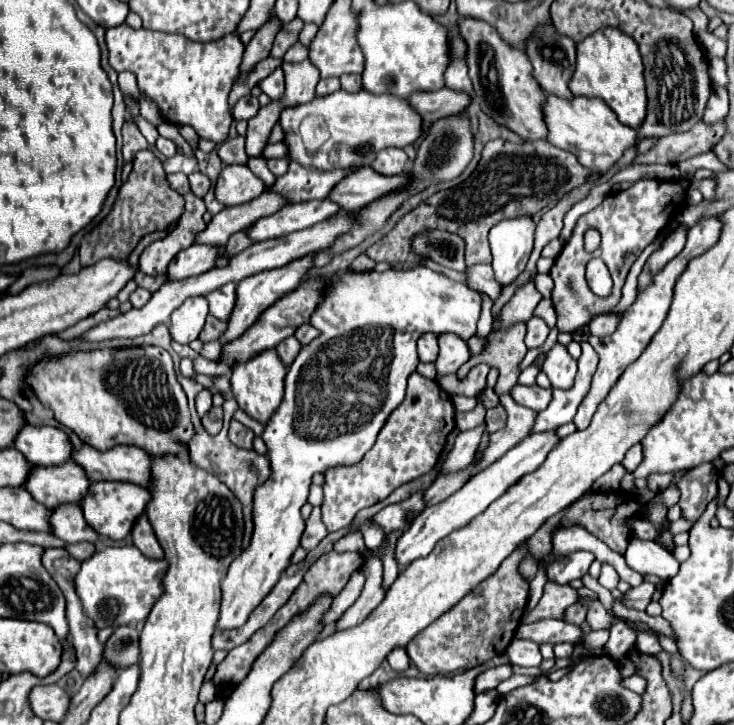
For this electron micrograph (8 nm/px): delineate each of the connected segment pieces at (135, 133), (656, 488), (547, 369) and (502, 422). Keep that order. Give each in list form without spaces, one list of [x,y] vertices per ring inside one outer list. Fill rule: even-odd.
[[[126,124],[122,128],[122,136],[124,136],[124,146],[122,146],[122,154],[124,154],[124,164],[130,164],[134,154],[138,150],[148,150],[150,144],[146,142],[146,138],[140,134],[140,130],[132,124]]]
[[[650,474],[648,476],[648,488],[658,494],[658,492],[666,490],[666,486],[670,484],[670,480],[672,480],[670,474]]]
[[[556,342],[544,358],[542,372],[550,378],[552,388],[570,388],[576,372],[576,360],[568,354],[566,346]]]
[[[498,404],[498,406],[494,406],[492,410],[486,412],[486,428],[488,428],[490,432],[502,430],[502,428],[506,426],[506,418],[508,418],[506,408],[504,408],[502,404]]]

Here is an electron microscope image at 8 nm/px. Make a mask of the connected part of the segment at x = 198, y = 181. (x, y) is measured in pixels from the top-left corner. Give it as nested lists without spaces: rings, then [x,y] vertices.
[[[202,172],[190,174],[188,180],[190,180],[190,190],[192,190],[192,194],[198,196],[198,198],[204,198],[206,192],[208,192],[208,188],[210,188],[210,180],[208,180]]]

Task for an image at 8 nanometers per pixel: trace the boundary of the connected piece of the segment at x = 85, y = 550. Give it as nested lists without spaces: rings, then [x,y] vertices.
[[[68,544],[68,546],[64,546],[64,548],[70,550],[70,554],[74,554],[76,560],[86,560],[86,558],[96,550],[94,544]]]

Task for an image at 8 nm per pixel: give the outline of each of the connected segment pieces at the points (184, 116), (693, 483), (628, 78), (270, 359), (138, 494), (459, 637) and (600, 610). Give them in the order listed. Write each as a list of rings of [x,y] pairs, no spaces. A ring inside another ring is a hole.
[[[120,24],[106,30],[108,62],[116,72],[132,72],[138,88],[160,110],[162,118],[172,124],[192,126],[200,138],[222,144],[228,138],[232,116],[228,114],[228,92],[238,76],[244,44],[238,30],[200,44],[180,34],[134,30]]]
[[[700,464],[700,466],[692,468],[678,482],[678,490],[680,490],[678,506],[682,508],[682,518],[696,522],[702,516],[706,504],[718,492],[714,466],[712,464]],[[704,498],[706,498],[706,502],[704,502]]]
[[[606,28],[604,32],[594,32],[582,40],[576,46],[576,70],[570,80],[570,90],[574,96],[604,100],[618,114],[622,124],[638,130],[648,112],[648,96],[644,82],[644,64],[636,40],[618,28]]]
[[[264,350],[264,354],[260,352],[258,356],[254,356],[252,360],[248,360],[248,364],[238,364],[232,370],[230,382],[232,382],[232,394],[238,402],[238,406],[254,420],[258,420],[262,426],[268,424],[268,420],[272,418],[272,414],[276,412],[276,408],[282,402],[282,394],[284,394],[284,376],[286,376],[286,368],[280,362],[280,358],[276,356],[276,350]]]
[[[92,482],[88,498],[82,500],[82,512],[86,522],[100,534],[112,540],[124,540],[134,522],[144,514],[144,508],[150,504],[152,494],[146,488],[128,484],[128,482]]]
[[[520,544],[500,568],[488,576],[480,586],[476,586],[468,596],[464,596],[456,608],[440,616],[436,624],[430,624],[420,636],[410,640],[406,652],[412,664],[424,676],[452,674],[458,670],[470,670],[490,658],[504,654],[506,646],[512,642],[528,600],[528,580],[520,574],[520,562],[528,554],[528,544]]]
[[[580,598],[578,602],[588,608],[586,622],[592,626],[592,630],[600,630],[600,628],[608,628],[610,626],[612,616],[604,610],[604,606],[596,598]]]

